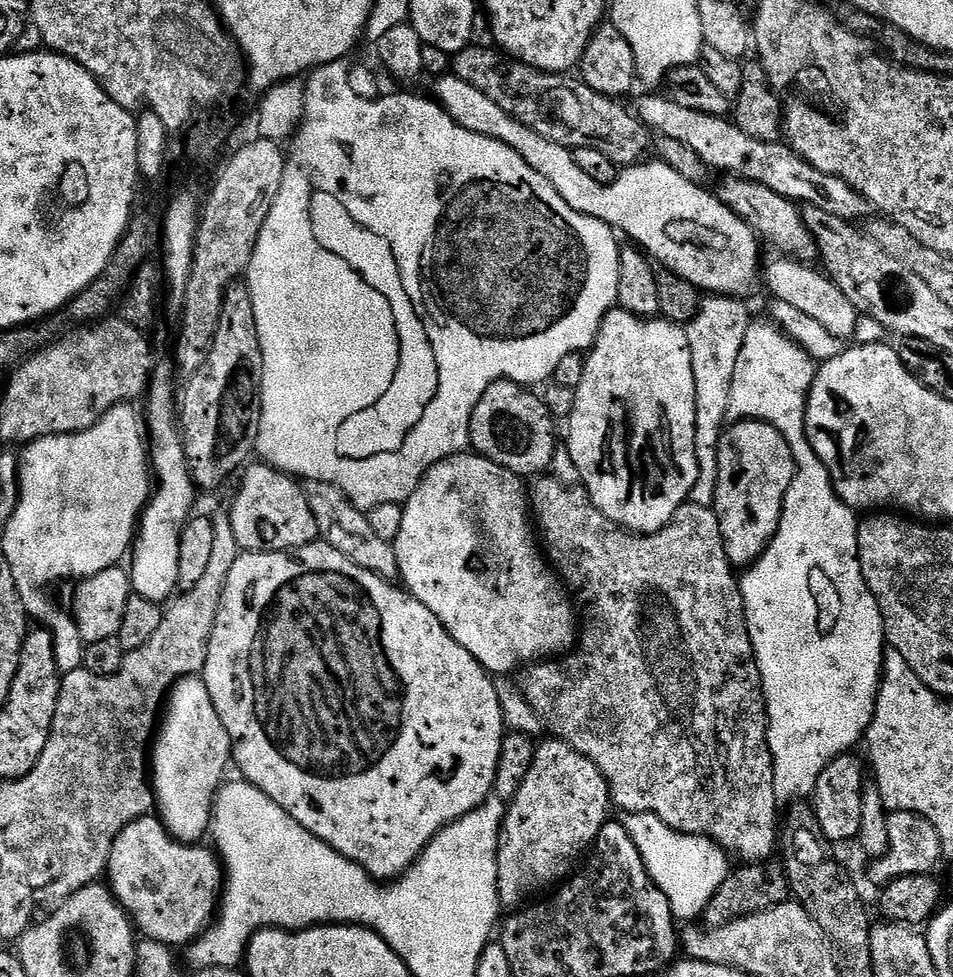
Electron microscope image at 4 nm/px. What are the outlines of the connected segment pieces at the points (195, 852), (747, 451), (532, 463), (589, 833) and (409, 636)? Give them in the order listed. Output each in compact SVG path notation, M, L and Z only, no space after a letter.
M152 814L130 822L117 834L108 855L106 884L141 937L187 946L213 919L222 896L222 864L211 847L200 847L204 846L173 840Z
M759 418L741 420L733 423L725 431L718 446L718 482L714 511L720 517L720 529L728 560L734 566L751 566L768 548L768 543L780 525L780 515L784 513L784 499L792 485L792 479L798 467L786 438L774 425Z
M514 380L494 382L482 394L470 422L471 451L521 478L547 473L556 456L556 424L547 406L532 392Z
M548 738L545 744L537 743L533 765L523 779L522 786L518 787L517 794L507 805L504 824L500 828L500 845L496 855L498 862L496 885L500 891L501 905L508 910L515 909L527 901L524 900L527 896L532 896L543 888L551 889L569 879L574 869L581 863L582 857L595 844L602 826L609 823L608 808L610 809L608 783L598 770L598 766L590 762L590 758L571 748L565 740Z
M313 542L301 548L293 548L290 552L241 551L237 555L234 566L230 566L230 574L224 583L216 621L208 639L206 662L202 673L204 685L210 694L210 702L214 704L214 710L232 742L232 760L235 767L236 764L240 767L240 772L244 775L241 777L247 783L253 784L262 794L266 794L266 798L270 798L275 804L282 806L282 810L286 810L286 814L290 814L290 818L294 818L294 822L298 826L302 826L310 834L314 834L322 842L329 844L333 850L338 854L342 854L350 862L354 862L360 868L365 868L373 880L381 882L391 882L403 876L411 868L412 863L424 852L425 846L443 828L448 824L452 824L458 818L470 814L479 804L483 804L485 800L493 795L495 771L498 770L499 754L506 735L506 725L502 706L498 700L498 690L495 689L495 679L467 650L462 646L458 646L458 642L454 642L454 638L444 629L442 622L438 622L438 618L434 614L430 614L430 610L426 610L426 606L422 606L422 602L415 600L403 587L397 586L395 588L396 586L393 581L383 580L382 577L374 575L370 570L350 562L350 558L346 558L346 554L338 554L338 550L334 550L334 546L323 542Z

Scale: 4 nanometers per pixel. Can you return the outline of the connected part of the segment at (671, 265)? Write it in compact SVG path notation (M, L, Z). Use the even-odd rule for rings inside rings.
M445 74L436 84L434 99L456 123L461 124L466 130L508 144L518 155L523 157L529 166L538 170L555 186L555 189L562 194L562 198L571 208L590 218L598 218L603 224L611 226L617 233L623 234L625 232L632 239L629 241L643 249L657 265L668 268L675 276L686 278L695 288L700 289L701 293L744 298L747 297L747 292L755 290L759 280L761 283L761 241L758 239L758 233L742 217L730 211L722 203L719 195L713 194L709 189L699 188L694 182L687 181L670 166L661 162L633 164L625 167L612 184L603 185L590 178L590 175L586 174L581 166L578 166L578 162L573 156L573 149L558 146L542 134L530 130L530 126L526 126L515 120L510 114L506 114L506 110L502 110L502 106L498 106L498 102L486 98L486 94L482 94L482 90L474 90L474 86L470 86L470 82L462 82L462 78Z

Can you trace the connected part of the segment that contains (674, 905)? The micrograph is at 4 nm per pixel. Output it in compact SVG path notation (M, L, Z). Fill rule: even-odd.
M621 811L618 822L626 831L632 828L630 838L636 836L634 846L640 844L638 854L642 854L642 862L646 866L648 877L658 886L658 890L662 890L662 894L666 894L673 917L680 922L683 922L683 920L699 921L703 917L704 907L708 905L710 898L718 890L718 886L722 886L722 882L726 882L730 871L728 853L720 845L706 839L704 836L692 836L688 832L677 832L675 836L672 836L674 830L668 832L670 826L666 826L666 822L659 820L652 812Z

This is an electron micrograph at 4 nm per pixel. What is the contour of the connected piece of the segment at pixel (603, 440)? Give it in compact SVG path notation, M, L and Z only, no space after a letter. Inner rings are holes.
M615 307L606 313L604 321L596 335L585 359L585 373L581 384L575 388L576 401L572 404L572 417L568 420L568 456L580 475L579 483L588 493L594 506L604 517L619 524L621 528L637 534L657 532L676 519L683 504L689 503L694 482L698 482L698 458L696 457L696 386L694 384L694 366L690 358L688 333L681 325L663 318L645 318L635 316L622 307Z

